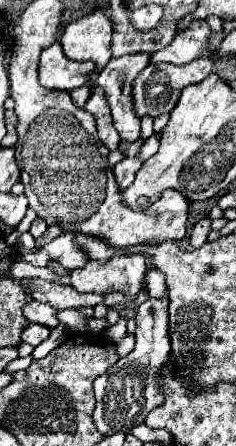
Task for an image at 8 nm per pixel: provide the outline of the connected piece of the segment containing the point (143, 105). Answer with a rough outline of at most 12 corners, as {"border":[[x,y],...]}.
{"border":[[210,59],[150,63],[134,79],[136,115],[174,109],[184,87],[212,73]]}

